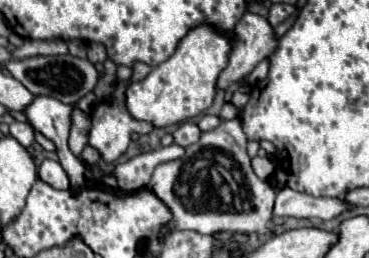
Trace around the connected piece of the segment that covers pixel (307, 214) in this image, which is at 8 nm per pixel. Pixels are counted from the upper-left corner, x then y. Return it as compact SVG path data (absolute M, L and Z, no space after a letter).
M291 188L277 190L273 216L293 216L309 220L331 220L339 216L347 204L339 198L315 198L309 194L295 192Z

